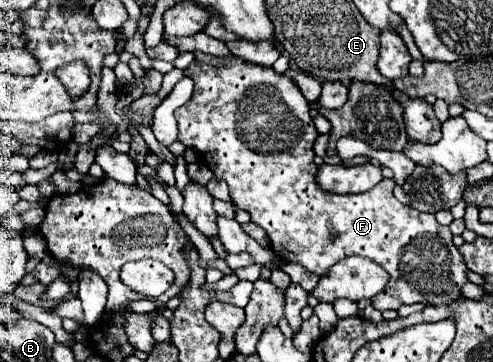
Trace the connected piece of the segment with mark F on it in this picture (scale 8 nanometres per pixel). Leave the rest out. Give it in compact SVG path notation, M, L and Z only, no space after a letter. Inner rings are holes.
M234 55L222 57L220 65L194 59L184 75L194 81L194 93L188 103L174 111L178 121L176 139L186 147L200 151L202 163L206 163L214 177L228 183L232 203L250 213L252 223L268 233L272 251L276 251L282 261L302 263L302 267L318 277L326 275L334 263L350 255L376 261L390 273L386 289L372 299L372 307L378 311L398 309L400 305L412 303L450 305L462 295L460 287L468 281L466 263L452 243L450 227L438 225L432 213L404 207L394 197L394 181L380 181L370 191L358 195L334 195L318 187L318 181L314 179L318 173L314 163L314 141L318 131L310 117L310 103L290 77L276 73L272 67L252 65Z

